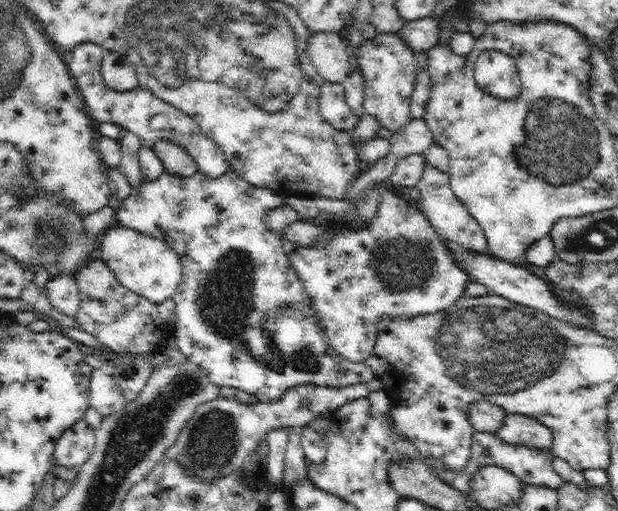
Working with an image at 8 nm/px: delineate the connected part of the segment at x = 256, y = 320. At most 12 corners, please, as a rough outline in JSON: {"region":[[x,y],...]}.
{"region":[[232,168],[144,180],[117,224],[180,257],[176,347],[280,398],[376,377],[336,353]]}

